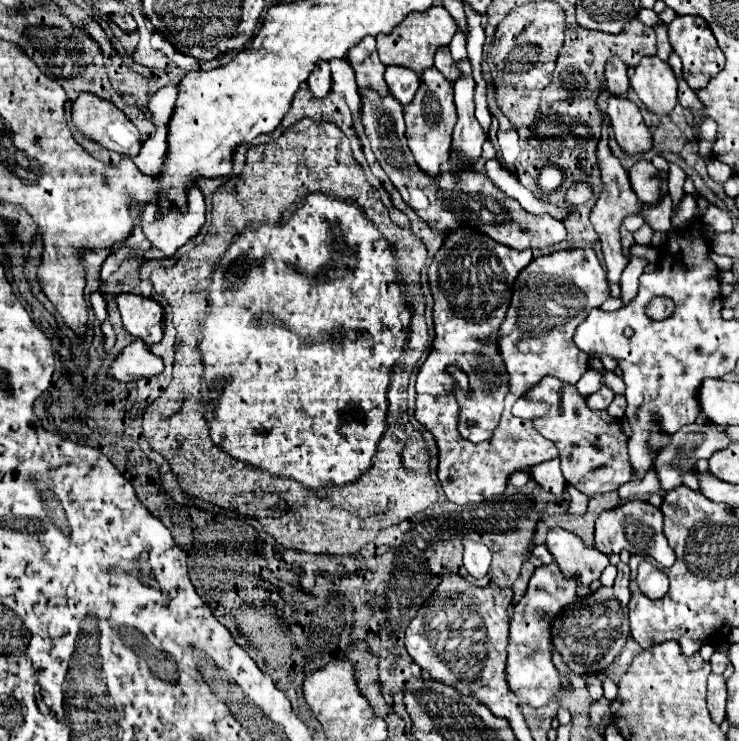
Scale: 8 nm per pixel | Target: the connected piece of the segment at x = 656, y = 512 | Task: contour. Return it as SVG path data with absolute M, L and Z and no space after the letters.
M628 500L614 510L606 510L596 520L596 534L594 534L596 548L604 554L618 554L620 550L628 550L632 554L654 556L664 568L674 564L674 552L668 546L668 540L662 532L662 512L660 508L652 506L646 500Z

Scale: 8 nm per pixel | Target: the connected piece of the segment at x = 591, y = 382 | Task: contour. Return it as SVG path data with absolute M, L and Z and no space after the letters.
M588 368L584 372L584 376L578 380L576 384L576 390L586 398L590 394L594 394L600 386L608 386L612 392L616 394L624 394L624 382L620 376L616 376L614 372L602 368L602 370L596 370L596 368Z

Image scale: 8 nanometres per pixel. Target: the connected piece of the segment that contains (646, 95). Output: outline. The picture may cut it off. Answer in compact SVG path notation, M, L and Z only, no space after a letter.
M658 56L642 58L630 76L630 84L644 106L656 116L670 114L678 102L676 76L672 68Z

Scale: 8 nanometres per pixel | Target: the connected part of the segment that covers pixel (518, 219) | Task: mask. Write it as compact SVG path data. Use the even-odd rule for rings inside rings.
M366 88L366 92L360 92L360 102L362 102L362 124L378 164L384 168L390 182L402 194L404 202L410 208L414 208L414 212L432 230L438 230L444 234L444 232L456 230L458 226L472 224L472 228L516 250L526 250L526 248L544 250L548 246L554 246L566 240L564 222L552 216L532 216L514 198L498 190L484 172L464 172L458 180L454 180L450 172L442 172L438 178L426 176L416 166L410 154L410 148L406 144L402 104L398 104L398 100L394 100L390 92L386 96L378 96L378 92L370 92L370 88Z

